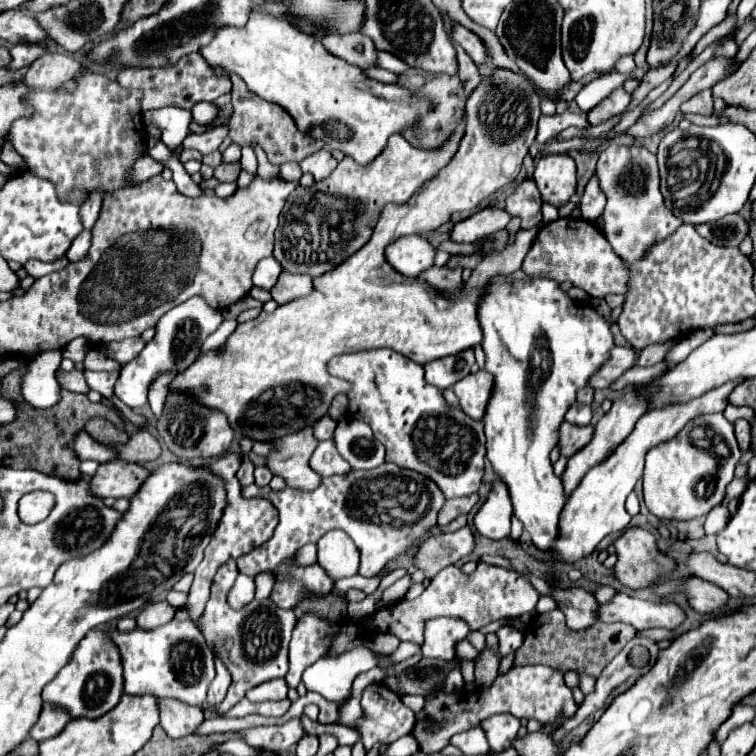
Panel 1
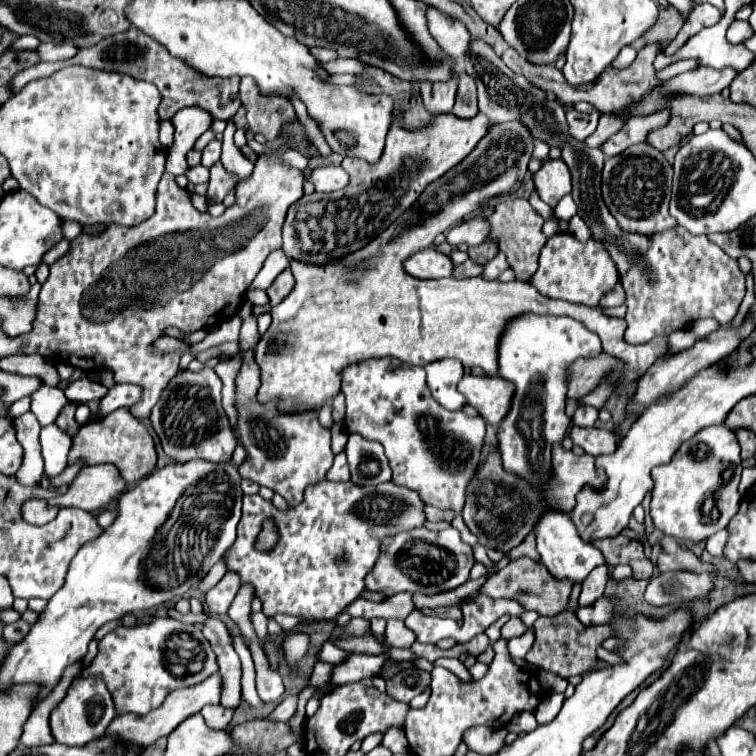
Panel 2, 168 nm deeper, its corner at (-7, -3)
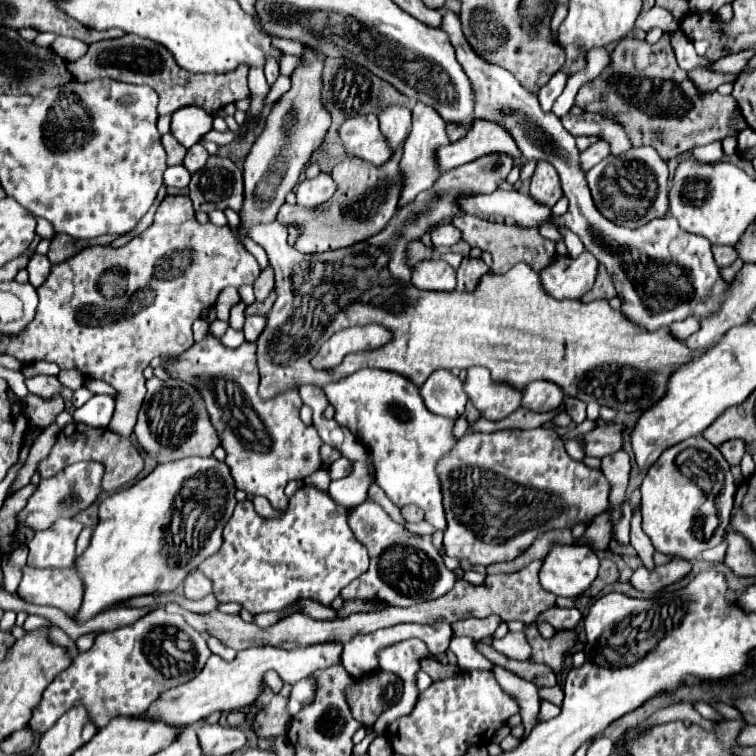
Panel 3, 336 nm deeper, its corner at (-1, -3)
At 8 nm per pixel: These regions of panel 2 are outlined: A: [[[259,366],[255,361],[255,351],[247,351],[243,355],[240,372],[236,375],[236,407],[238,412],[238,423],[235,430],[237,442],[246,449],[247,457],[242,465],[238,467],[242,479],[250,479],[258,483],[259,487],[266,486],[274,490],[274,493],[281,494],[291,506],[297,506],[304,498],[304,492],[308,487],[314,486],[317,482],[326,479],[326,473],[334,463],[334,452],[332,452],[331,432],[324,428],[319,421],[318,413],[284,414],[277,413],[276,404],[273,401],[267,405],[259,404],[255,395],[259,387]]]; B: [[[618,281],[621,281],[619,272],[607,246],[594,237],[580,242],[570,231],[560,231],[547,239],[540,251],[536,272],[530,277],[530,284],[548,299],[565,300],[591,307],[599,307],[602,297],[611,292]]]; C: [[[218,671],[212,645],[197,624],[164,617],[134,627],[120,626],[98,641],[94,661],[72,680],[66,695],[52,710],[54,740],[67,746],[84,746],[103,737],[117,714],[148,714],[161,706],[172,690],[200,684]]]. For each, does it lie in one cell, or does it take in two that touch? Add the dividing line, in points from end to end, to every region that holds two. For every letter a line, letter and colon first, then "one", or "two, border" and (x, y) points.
A: one
B: one
C: two, border (82, 672), (84, 676), (88, 674), (95, 675), (103, 680), (111, 693), (117, 713)

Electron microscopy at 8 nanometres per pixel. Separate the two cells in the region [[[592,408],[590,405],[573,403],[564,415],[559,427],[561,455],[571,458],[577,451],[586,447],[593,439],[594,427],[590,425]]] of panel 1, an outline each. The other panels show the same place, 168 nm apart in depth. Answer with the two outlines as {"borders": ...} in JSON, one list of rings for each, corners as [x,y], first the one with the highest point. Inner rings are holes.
{"borders":[[[[573,403],[569,410],[564,415],[564,420],[573,425],[587,426],[590,425],[592,418],[592,408],[590,405],[581,403]]],[[[564,420],[559,427],[559,433],[558,449],[561,455],[571,458],[593,439],[594,427],[592,425],[573,425],[573,423]]]]}

